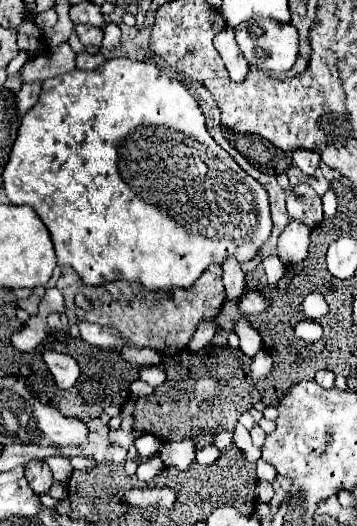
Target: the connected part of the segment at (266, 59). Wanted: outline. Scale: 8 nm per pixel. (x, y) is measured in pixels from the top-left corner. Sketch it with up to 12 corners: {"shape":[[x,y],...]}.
{"shape":[[246,20],[236,44],[250,66],[286,74],[298,58],[298,30]]}

